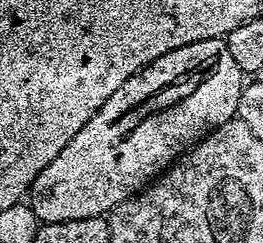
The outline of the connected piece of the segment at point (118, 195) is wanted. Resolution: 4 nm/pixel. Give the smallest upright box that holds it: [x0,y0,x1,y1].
[27,39,243,224]

